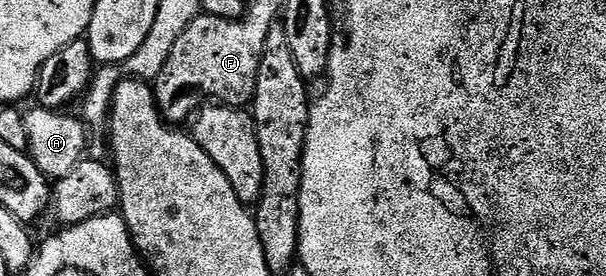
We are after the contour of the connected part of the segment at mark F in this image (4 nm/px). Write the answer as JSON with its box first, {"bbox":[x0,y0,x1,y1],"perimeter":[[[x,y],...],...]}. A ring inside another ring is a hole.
{"bbox":[154,16,272,123],"perimeter":[[[198,16],[176,43],[167,67],[154,88],[160,104],[166,105],[171,97],[176,97],[169,103],[168,118],[172,122],[183,123],[179,121],[185,120],[192,112],[193,115],[208,99],[236,107],[248,106],[255,98],[259,69],[269,49],[267,36],[272,29],[272,25],[242,25],[239,20]]]}

